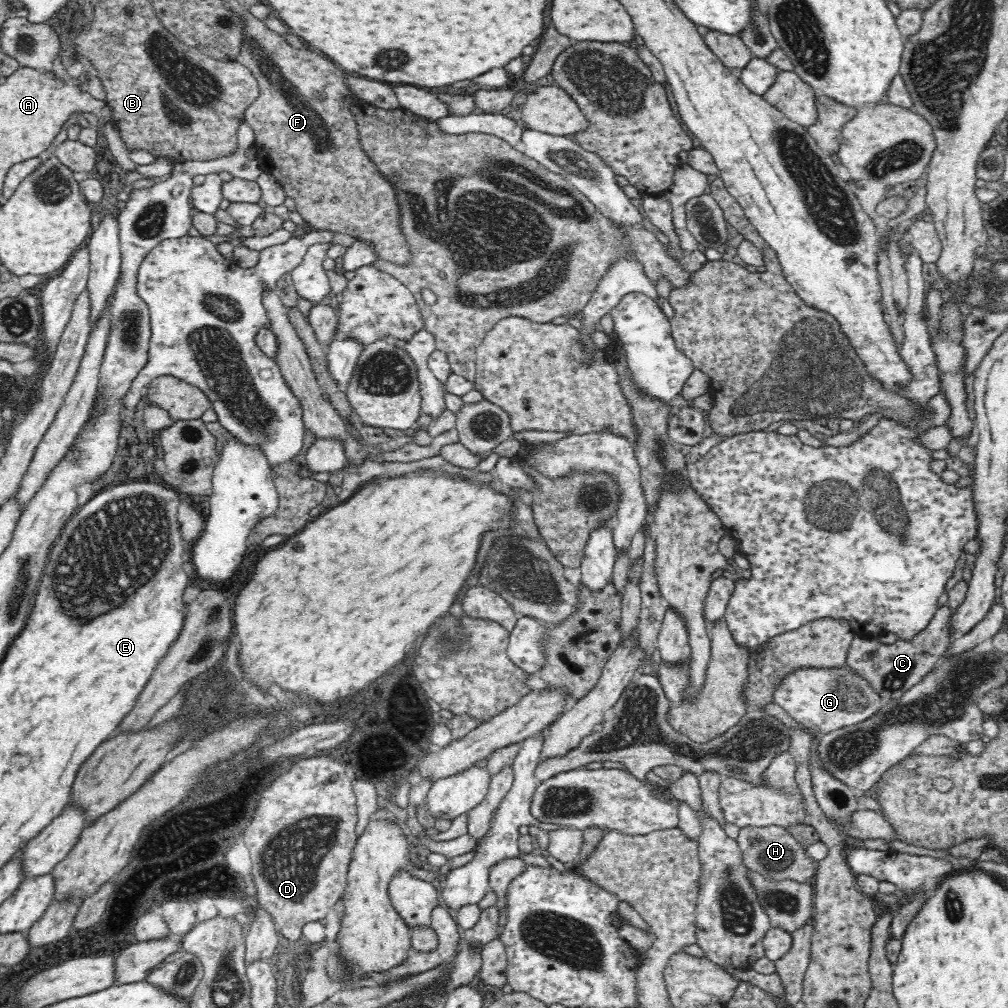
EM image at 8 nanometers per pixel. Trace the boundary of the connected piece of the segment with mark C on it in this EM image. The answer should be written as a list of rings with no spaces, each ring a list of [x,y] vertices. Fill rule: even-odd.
[[[948,605],[940,607],[928,626],[918,632],[912,640],[900,638],[892,644],[885,644],[879,640],[878,636],[855,635],[851,642],[846,665],[855,672],[859,672],[860,676],[873,684],[874,690],[884,700],[900,698],[914,684],[920,682],[922,677],[934,668],[934,663],[944,654],[944,650],[952,638],[950,627],[948,627],[952,612],[953,609]]]

